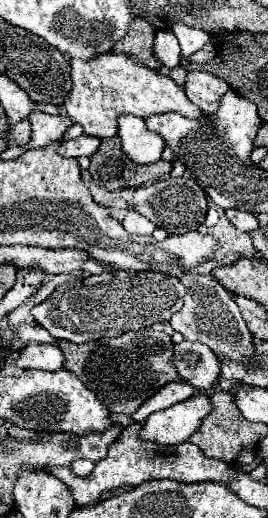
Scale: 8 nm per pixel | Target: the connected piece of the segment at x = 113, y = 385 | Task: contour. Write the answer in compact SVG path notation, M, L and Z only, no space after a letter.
M154 329L128 331L114 339L98 339L82 345L68 341L54 341L64 353L64 369L76 373L100 401L108 405L110 413L132 415L148 397L152 397L162 385L178 381L178 371L172 361L172 339L170 335Z

